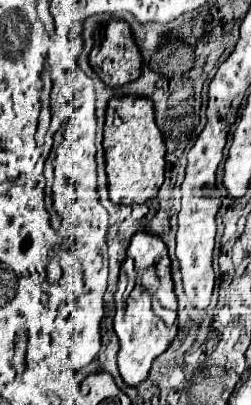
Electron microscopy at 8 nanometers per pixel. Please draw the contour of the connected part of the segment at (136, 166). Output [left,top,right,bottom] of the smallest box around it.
[105,97,165,205]

